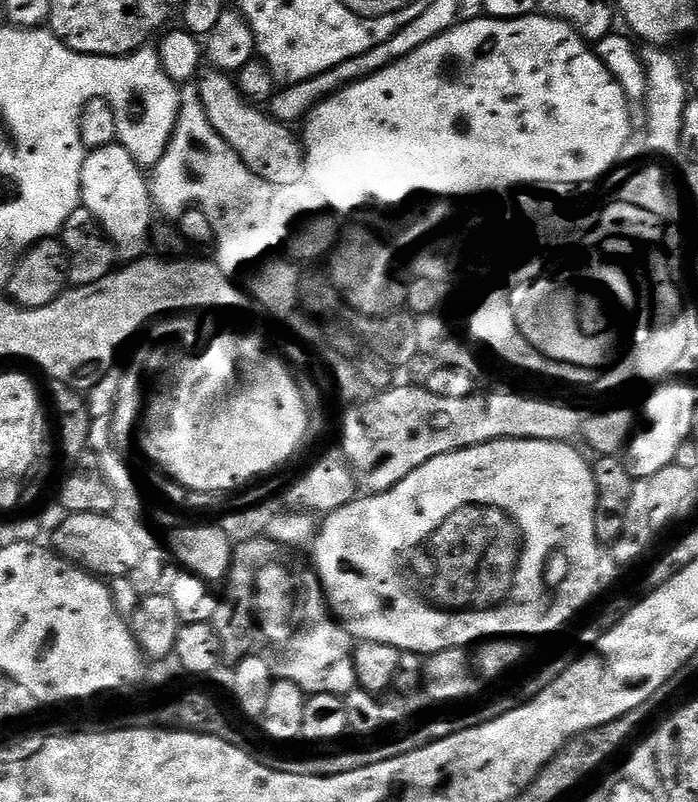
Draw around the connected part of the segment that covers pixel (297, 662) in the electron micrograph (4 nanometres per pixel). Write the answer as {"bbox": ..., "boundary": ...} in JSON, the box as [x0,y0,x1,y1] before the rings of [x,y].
{"bbox":[278,599,358,697],"boundary":[[[327,599],[312,600],[304,608],[304,629],[297,631],[287,645],[288,657],[278,664],[281,677],[298,686],[308,696],[334,694],[345,697],[358,687],[354,670],[354,637],[332,615]]]}

